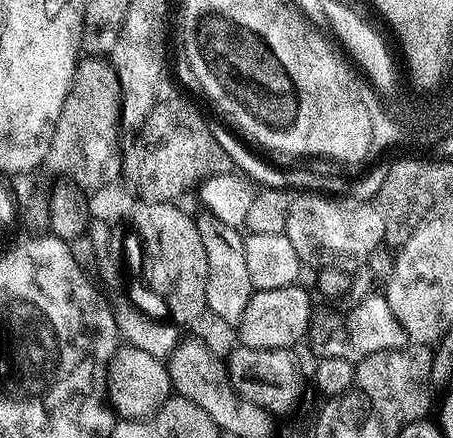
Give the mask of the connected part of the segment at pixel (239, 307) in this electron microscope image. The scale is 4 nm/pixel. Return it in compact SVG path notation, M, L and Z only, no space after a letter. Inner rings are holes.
M202 211L201 214L202 216L196 217L196 221L199 239L203 242L203 251L207 253L207 302L205 306L223 323L233 326L240 320L243 310L247 308L247 302L255 291L251 286L243 251L245 236L238 229L227 226L227 222L219 222L219 218L215 218L209 211Z

